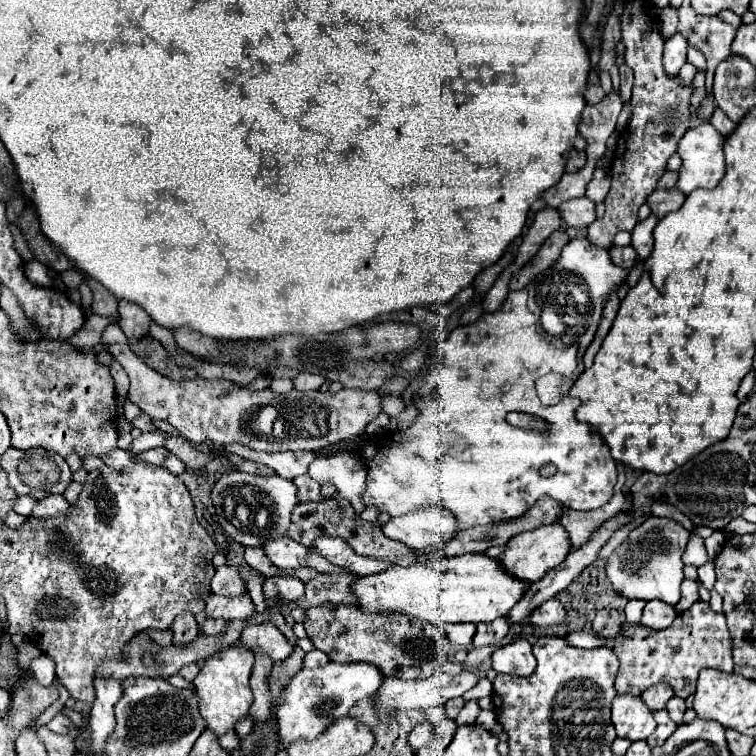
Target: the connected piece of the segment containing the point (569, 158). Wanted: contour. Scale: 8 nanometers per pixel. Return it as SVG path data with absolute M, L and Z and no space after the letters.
M571 149L565 153L565 173L575 173L577 169L581 169L585 165L585 151L577 151L577 149Z

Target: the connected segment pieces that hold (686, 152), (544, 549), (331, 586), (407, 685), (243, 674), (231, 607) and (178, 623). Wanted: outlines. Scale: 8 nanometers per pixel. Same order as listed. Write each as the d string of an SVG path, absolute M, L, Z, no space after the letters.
M701 123L699 127L689 129L681 141L677 153L683 159L683 165L679 169L679 181L677 189L681 189L685 195L689 195L695 189L713 189L725 175L725 157L723 157L723 141L725 137L711 125L711 123Z
M551 523L533 531L519 533L517 537L509 539L509 543L505 545L505 551L497 557L497 561L501 563L503 569L507 569L509 575L515 575L525 583L531 583L541 579L547 571L551 571L559 563L563 563L563 559L569 555L569 547L571 545L569 545L567 531L559 523Z
M321 573L319 577L305 583L305 595L289 605L283 605L277 609L281 615L291 613L295 607L315 607L315 605L355 605L355 595L351 591L351 583L355 581L355 573L343 573L343 575L329 575Z
M463 671L459 675L447 675L447 673L435 673L429 679L417 679L417 681L405 681L397 677L383 679L381 687L377 689L377 695L373 697L373 705L379 711L393 713L393 711L407 711L407 709L429 709L437 705L445 705L449 699L461 697L465 691L477 685L477 677L469 671Z
M229 647L221 653L211 655L205 665L201 667L201 673L193 681L193 689L199 697L199 709L201 717L207 723L207 729L215 733L215 737L221 737L223 733L231 731L237 721L247 717L249 707L253 703L253 693L249 687L249 677L253 669L255 655L251 651L243 651L241 647Z
M211 595L205 607L205 615L209 619L225 619L225 621L247 619L253 611L255 611L255 605L249 595L239 595L239 597Z
M181 613L173 621L171 631L173 631L173 645L189 645L198 635L198 623L191 613Z

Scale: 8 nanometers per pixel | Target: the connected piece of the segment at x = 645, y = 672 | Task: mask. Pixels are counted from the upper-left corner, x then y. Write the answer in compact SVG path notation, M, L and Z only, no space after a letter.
M697 601L689 611L679 613L671 627L651 631L641 625L625 623L615 639L613 651L619 657L619 673L615 689L621 695L641 695L655 683L667 683L675 689L677 697L687 699L695 693L697 675L701 669L717 669L723 673L733 671L731 637L723 613L713 613L709 603Z

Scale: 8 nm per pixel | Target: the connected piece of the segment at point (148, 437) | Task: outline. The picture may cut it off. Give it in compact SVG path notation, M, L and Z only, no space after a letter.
M149 431L149 433L143 433L139 439L133 441L133 447L131 447L131 453L137 455L141 451L147 451L147 449L153 449L153 447L163 447L165 441L167 441L167 433L163 431Z

